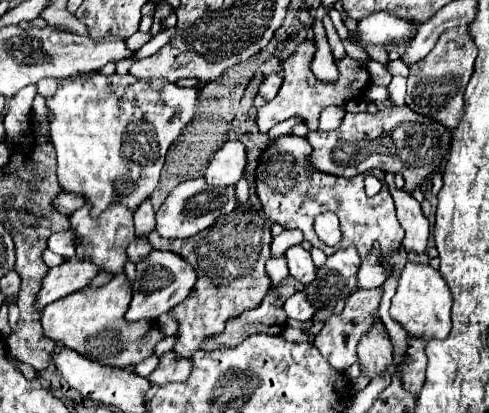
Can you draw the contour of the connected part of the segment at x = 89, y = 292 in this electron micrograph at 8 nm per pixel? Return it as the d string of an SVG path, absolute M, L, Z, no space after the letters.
M116 274L108 284L100 288L82 288L78 292L72 292L70 296L56 300L54 304L48 304L42 310L40 324L44 336L104 366L112 368L134 366L144 358L152 356L156 342L162 340L164 334L152 322L142 320L130 324L124 320L124 312L130 304L130 298L132 288L126 280L126 274Z

